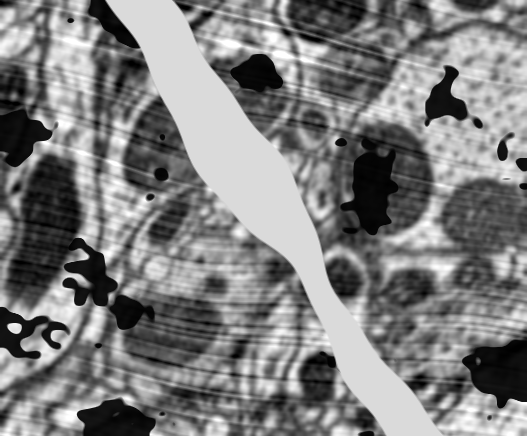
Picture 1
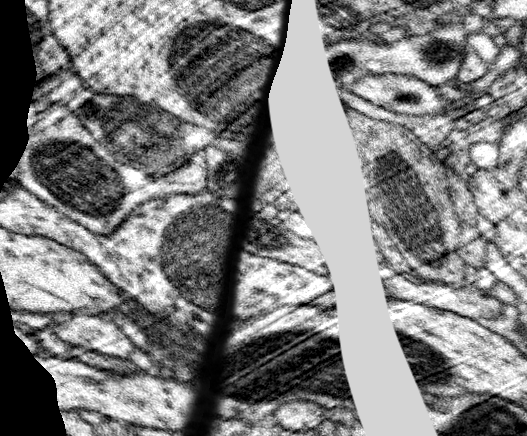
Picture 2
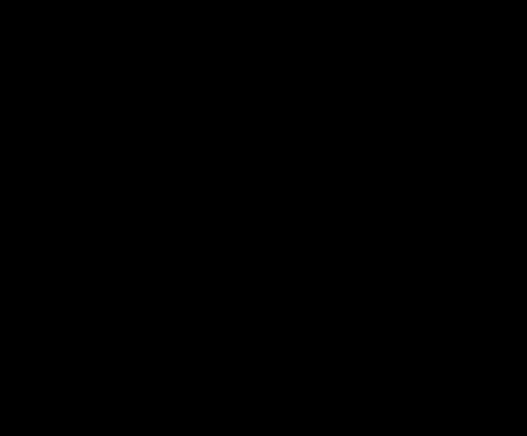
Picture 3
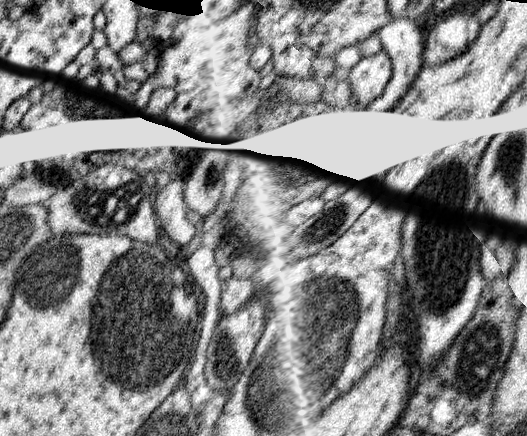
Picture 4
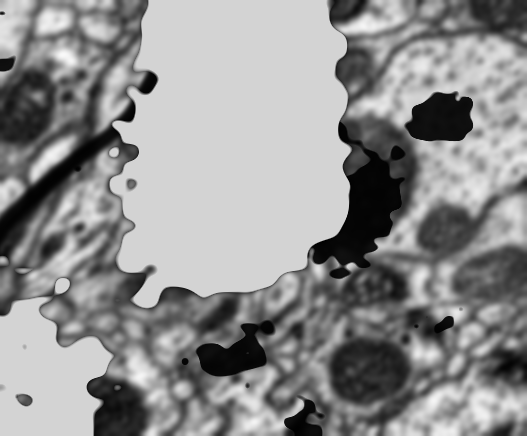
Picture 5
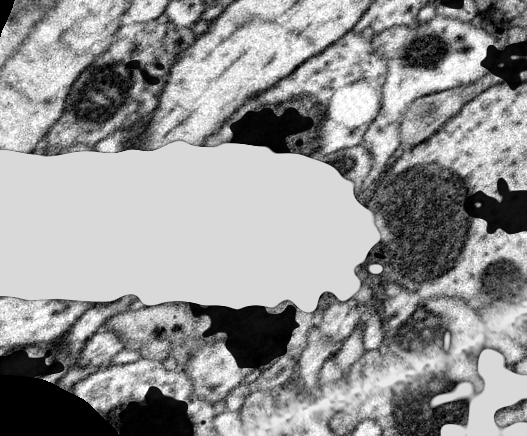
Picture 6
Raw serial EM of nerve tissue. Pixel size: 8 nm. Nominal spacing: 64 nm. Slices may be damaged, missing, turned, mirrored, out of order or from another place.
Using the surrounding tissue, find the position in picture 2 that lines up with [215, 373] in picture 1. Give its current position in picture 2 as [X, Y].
[430, 158]

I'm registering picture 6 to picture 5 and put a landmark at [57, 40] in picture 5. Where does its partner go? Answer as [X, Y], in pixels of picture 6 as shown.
[145, 24]

